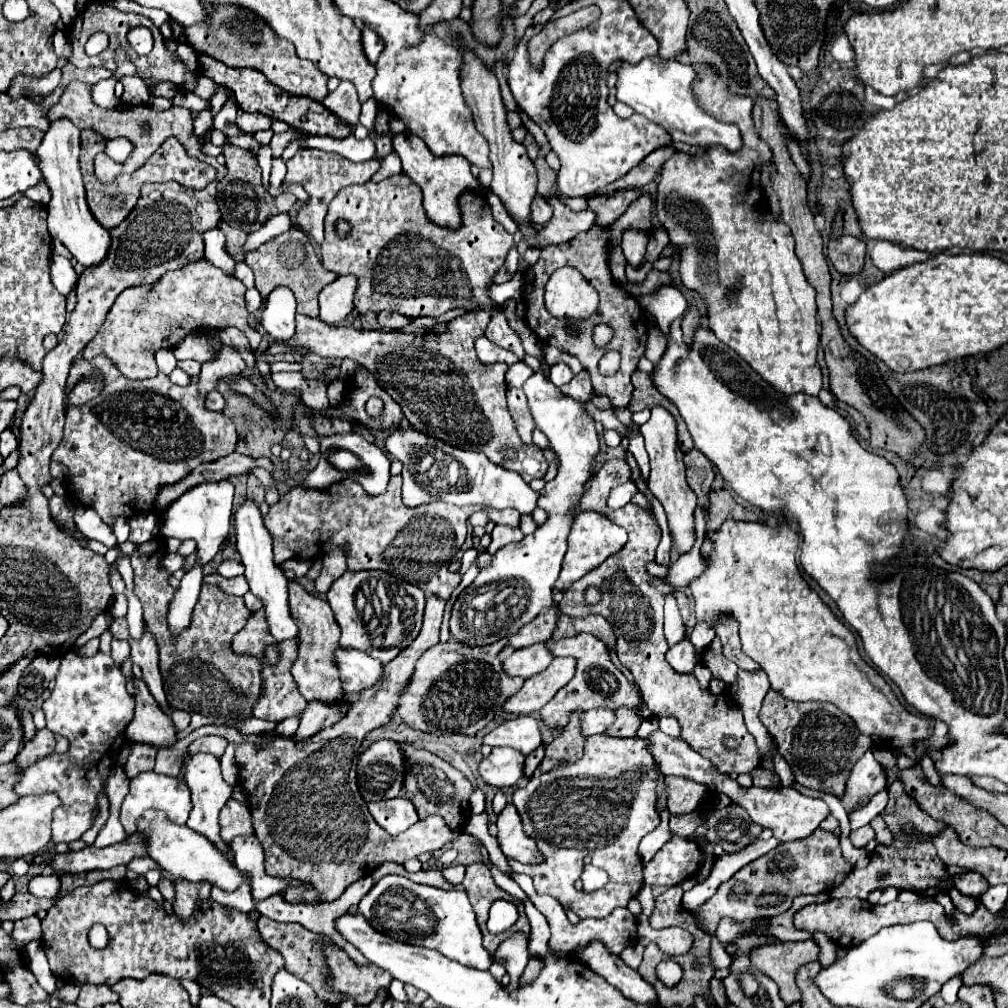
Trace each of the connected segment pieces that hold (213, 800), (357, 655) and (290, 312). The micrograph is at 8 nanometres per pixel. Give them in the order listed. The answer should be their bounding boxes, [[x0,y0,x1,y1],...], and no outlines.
[[184,753,234,857],[334,649,382,695],[262,287,296,341]]

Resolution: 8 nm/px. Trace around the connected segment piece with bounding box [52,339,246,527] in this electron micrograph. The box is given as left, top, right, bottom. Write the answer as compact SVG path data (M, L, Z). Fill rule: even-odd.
M218 339L216 343L220 345L218 351L218 359L204 363L202 371L200 371L200 381L198 383L190 383L186 387L178 387L174 385L168 375L158 373L152 379L144 379L144 381L132 381L128 377L124 377L122 373L118 373L114 369L114 365L98 355L92 361L80 359L72 363L72 371L68 375L66 381L66 391L72 391L84 377L88 377L90 373L98 371L102 373L102 393L92 401L84 403L84 405L66 405L66 425L64 425L64 439L56 447L56 451L52 453L52 461L58 461L62 465L68 467L68 499L76 501L74 505L82 505L88 509L94 509L100 519L112 527L114 521L118 517L134 517L138 513L144 511L156 511L156 497L160 493L160 489L164 485L174 485L178 481L182 481L194 467L198 467L200 463L210 463L210 461L218 461L226 455L230 455L238 443L238 433L234 429L234 423L222 415L222 413L212 413L204 407L204 395L212 389L216 389L216 383L224 377L230 375L240 375L246 365L242 361L242 357L222 345Z

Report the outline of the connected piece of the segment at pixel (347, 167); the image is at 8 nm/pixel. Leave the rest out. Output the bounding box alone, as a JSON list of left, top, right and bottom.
[284,149,380,245]

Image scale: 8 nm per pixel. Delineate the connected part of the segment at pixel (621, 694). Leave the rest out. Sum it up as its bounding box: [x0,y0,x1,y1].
[540,633,642,729]

